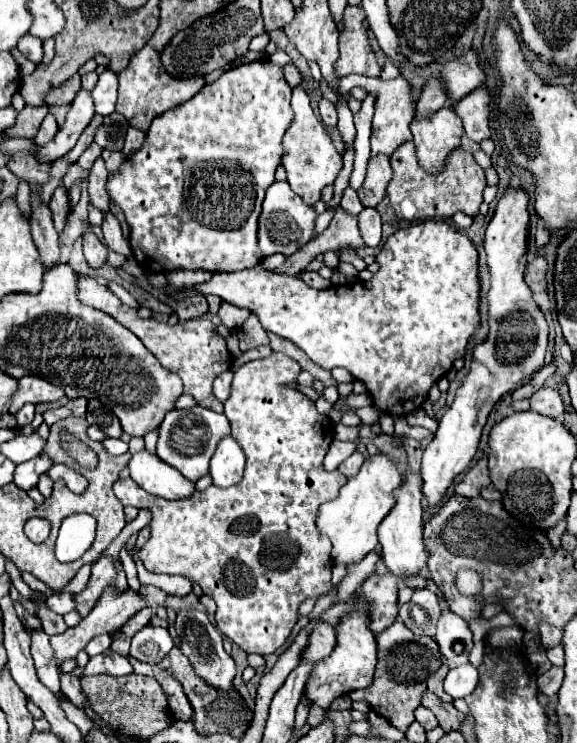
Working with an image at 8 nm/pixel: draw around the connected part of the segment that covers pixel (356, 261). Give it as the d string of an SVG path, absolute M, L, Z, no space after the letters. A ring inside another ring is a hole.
M346 249L346 251L342 251L339 255L340 263L347 262L352 263L358 271L364 271L366 269L366 263L356 255L356 251L350 251L350 249Z

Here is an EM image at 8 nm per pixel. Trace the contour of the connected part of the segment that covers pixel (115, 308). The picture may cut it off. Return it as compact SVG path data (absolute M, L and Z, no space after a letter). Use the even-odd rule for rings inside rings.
M78 275L78 291L80 291L78 297L80 297L82 303L112 315L118 323L122 323L126 329L130 329L168 371L176 373L184 383L184 393L186 395L192 395L198 405L208 407L208 409L212 409L216 413L222 413L222 403L212 393L212 381L222 371L226 371L230 367L232 357L230 357L230 353L226 349L224 339L220 335L216 335L214 325L210 321L206 321L206 319L190 319L190 321L176 323L176 325L170 327L170 325L160 323L160 321L156 321L152 317L142 319L138 315L138 309L120 303L116 295L112 295L104 285L98 285L90 277L80 277Z

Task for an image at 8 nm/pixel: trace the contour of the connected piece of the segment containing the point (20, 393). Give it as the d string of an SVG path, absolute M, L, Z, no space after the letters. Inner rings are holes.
M26 375L18 379L18 391L12 397L10 403L10 413L18 413L24 403L48 403L48 401L58 401L64 395L64 391L40 377ZM48 397L58 397L58 399L48 399Z

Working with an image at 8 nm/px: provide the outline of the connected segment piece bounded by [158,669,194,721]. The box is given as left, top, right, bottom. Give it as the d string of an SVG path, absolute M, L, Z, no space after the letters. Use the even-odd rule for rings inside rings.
M158 669L158 681L162 683L162 687L164 687L166 695L168 695L168 707L172 711L172 715L176 719L180 719L180 721L192 721L194 711L192 711L192 707L188 703L188 697L182 691L182 685L170 673L166 673L162 669Z

